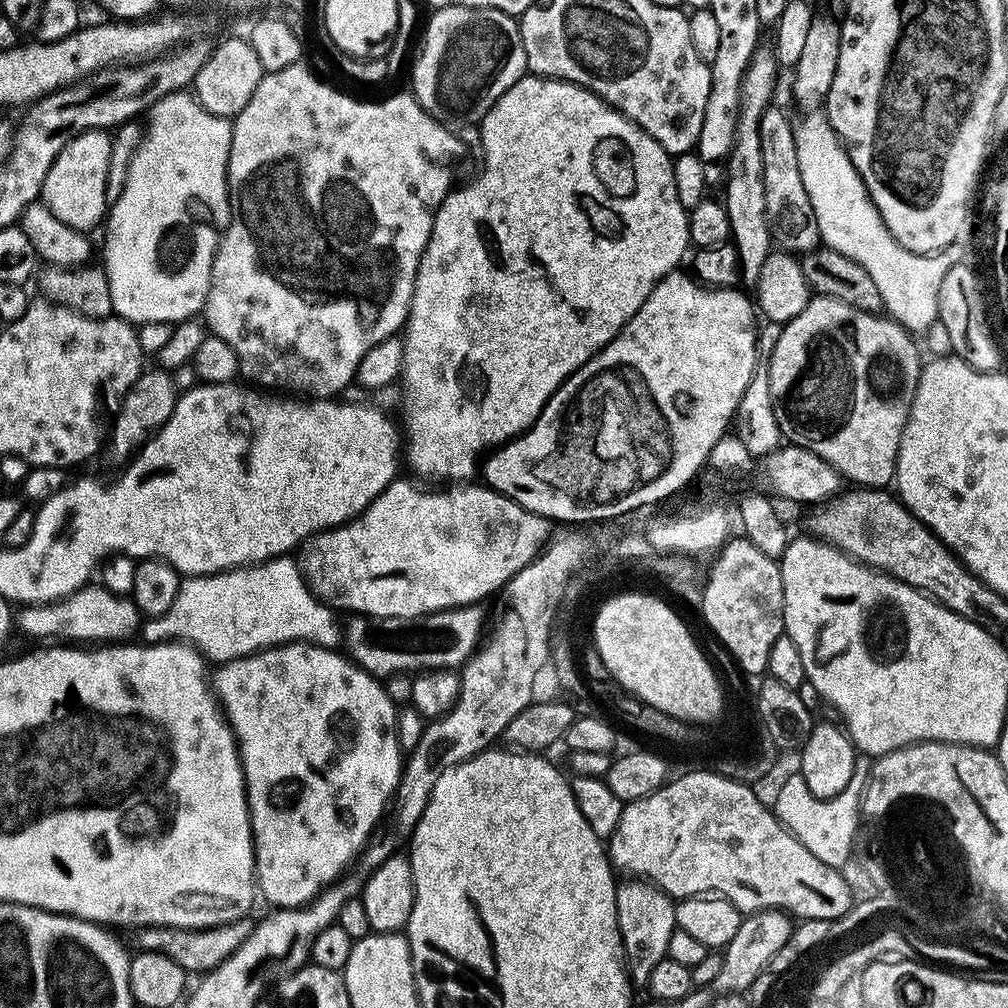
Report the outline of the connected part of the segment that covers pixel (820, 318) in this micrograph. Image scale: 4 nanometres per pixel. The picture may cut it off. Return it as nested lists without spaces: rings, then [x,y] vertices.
[[[813,295],[809,299],[808,305],[802,310],[802,314],[798,314],[793,320],[789,320],[787,324],[783,325],[781,338],[774,346],[773,357],[770,358],[770,394],[773,396],[774,414],[777,416],[781,437],[787,443],[797,444],[818,454],[818,458],[822,458],[830,466],[834,466],[845,481],[852,480],[848,482],[853,485],[879,489],[891,485],[896,475],[896,459],[900,449],[900,439],[904,433],[904,427],[914,402],[916,387],[920,381],[922,367],[920,348],[912,340],[915,340],[913,333],[887,315],[863,312],[846,302],[835,300],[833,296]]]

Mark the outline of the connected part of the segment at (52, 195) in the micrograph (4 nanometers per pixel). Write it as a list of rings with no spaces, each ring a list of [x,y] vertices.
[[[86,131],[72,141],[55,158],[42,193],[43,203],[66,226],[88,232],[96,223],[103,221],[106,209],[106,170],[110,170],[112,138],[107,131]]]

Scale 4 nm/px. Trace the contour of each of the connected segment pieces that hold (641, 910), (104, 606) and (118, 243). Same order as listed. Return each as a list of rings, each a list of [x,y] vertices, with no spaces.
[[[628,878],[616,890],[616,917],[624,947],[624,959],[633,985],[647,985],[650,970],[665,960],[670,934],[676,928],[676,904],[671,896],[644,878]]]
[[[85,586],[52,603],[29,604],[21,607],[18,612],[18,628],[21,628],[28,636],[37,636],[40,642],[120,642],[131,637],[128,635],[135,628],[137,631],[142,620],[140,613],[136,610],[136,605],[131,599],[121,598],[108,588],[92,587]]]
[[[187,91],[162,97],[146,112],[144,141],[132,156],[126,190],[122,190],[122,198],[111,205],[106,216],[108,229],[104,232],[102,267],[110,282],[112,310],[119,319],[133,326],[146,322],[175,325],[203,313],[208,288],[212,285],[216,249],[230,219],[228,159],[231,141],[232,120],[227,116],[215,116]]]

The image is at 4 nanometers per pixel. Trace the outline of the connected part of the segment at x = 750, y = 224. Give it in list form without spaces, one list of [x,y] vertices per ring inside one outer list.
[[[757,47],[752,55],[750,66],[743,76],[743,94],[740,100],[740,114],[738,130],[736,131],[736,144],[732,154],[726,162],[728,167],[728,184],[726,186],[726,198],[722,203],[729,214],[729,226],[731,239],[740,255],[740,274],[743,283],[748,286],[755,285],[762,262],[766,262],[768,253],[773,251],[774,231],[769,223],[766,190],[765,190],[765,166],[762,163],[762,148],[760,124],[762,114],[771,105],[776,84],[776,74],[780,68],[776,63],[776,56],[771,47]]]

